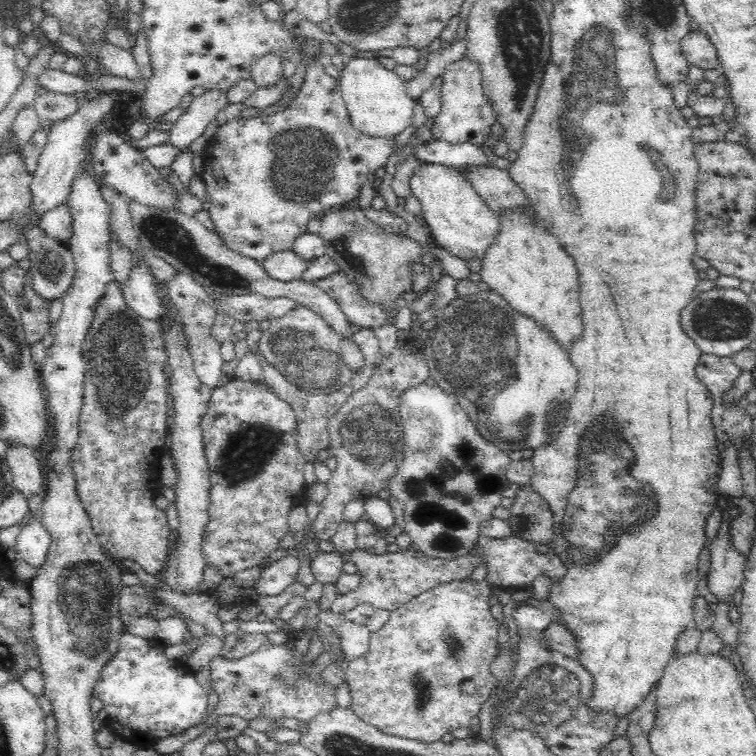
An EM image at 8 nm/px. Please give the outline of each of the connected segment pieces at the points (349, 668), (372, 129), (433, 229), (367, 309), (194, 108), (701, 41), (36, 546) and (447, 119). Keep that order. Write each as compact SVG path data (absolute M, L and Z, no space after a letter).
M468 579L463 581L448 581L446 584L428 589L420 593L417 597L410 599L406 604L400 605L392 611L389 620L384 626L376 631L376 634L370 634L369 647L372 654L366 654L362 657L350 659L345 667L345 679L352 695L351 710L370 727L376 727L383 734L401 737L406 740L416 740L425 744L431 744L440 741L445 734L452 734L457 728L469 728L470 719L478 717L478 713L483 704L490 696L490 690L496 686L494 675L490 670L490 665L494 660L496 650L496 637L501 630L501 622L496 622L496 618L490 616L492 608L488 606L488 598L493 594L490 590L490 583L483 579L478 584L470 584Z
M377 57L347 58L339 79L350 124L356 131L371 137L393 139L411 126L415 99L407 93L406 82L392 69L386 69Z
M428 163L414 170L409 182L411 192L421 204L424 223L432 239L442 250L469 264L472 260L483 260L486 250L494 244L500 232L498 213L488 208L483 198L455 167Z
M335 273L324 280L313 283L340 306L350 324L360 326L362 329L374 330L380 324L384 324L393 314L393 312L387 314L381 306L369 304L364 298L361 298L357 286L347 280L345 274Z
M203 92L193 98L168 133L168 144L180 151L188 150L190 143L204 134L216 114L229 104L226 92Z
M691 31L687 36L684 36L681 41L681 49L690 65L703 70L719 69L716 47L703 31Z
M30 518L16 537L18 557L38 568L44 564L51 538L45 526L38 518Z
M464 57L462 60L450 63L441 74L441 111L435 116L431 136L434 141L444 141L450 145L472 143L482 145L488 142L490 126L496 122L490 100L482 90L482 75L478 64Z

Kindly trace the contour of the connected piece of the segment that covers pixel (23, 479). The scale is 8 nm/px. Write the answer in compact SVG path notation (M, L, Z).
M13 442L6 444L6 464L13 474L13 483L26 498L45 491L44 470L35 448L20 446Z

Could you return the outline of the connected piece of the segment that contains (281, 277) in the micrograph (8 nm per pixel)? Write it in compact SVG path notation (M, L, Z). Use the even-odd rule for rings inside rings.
M291 250L274 253L259 264L273 280L286 282L301 279L307 268L307 262Z

